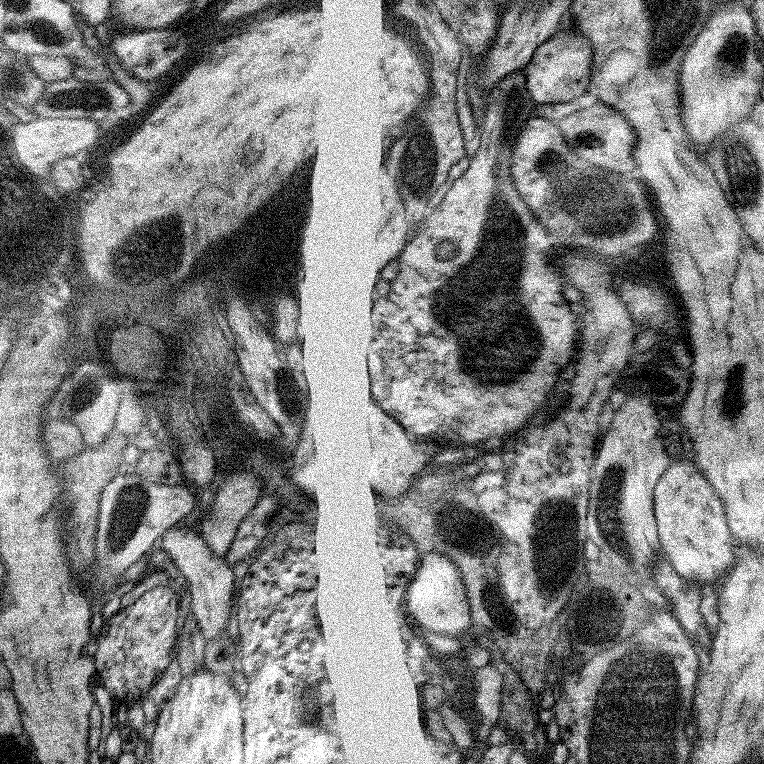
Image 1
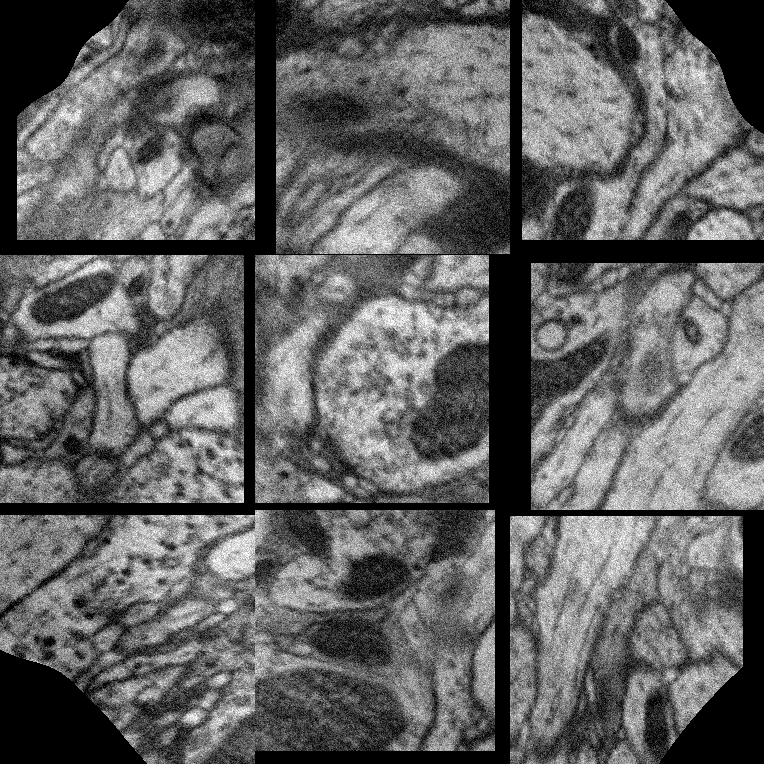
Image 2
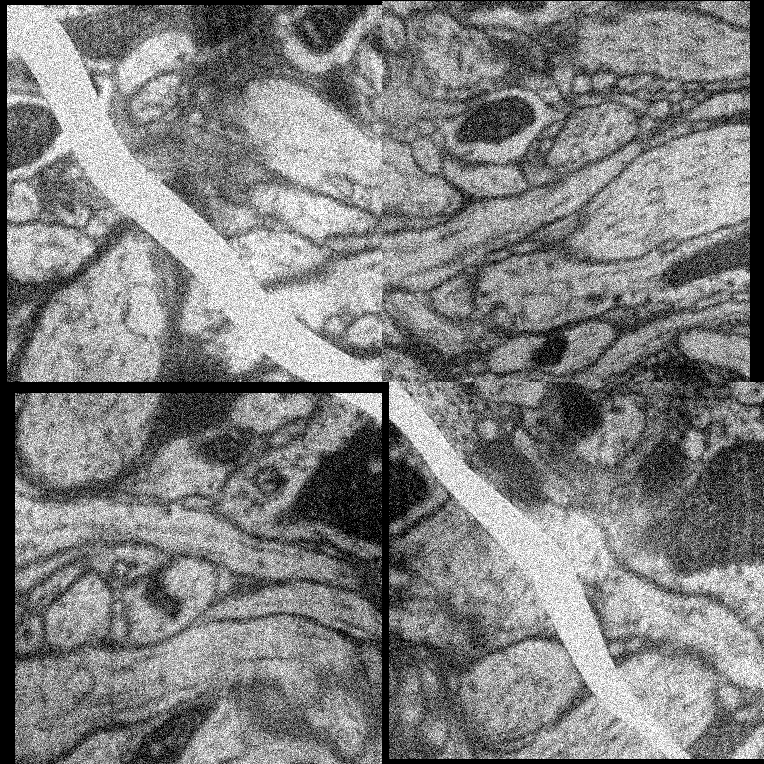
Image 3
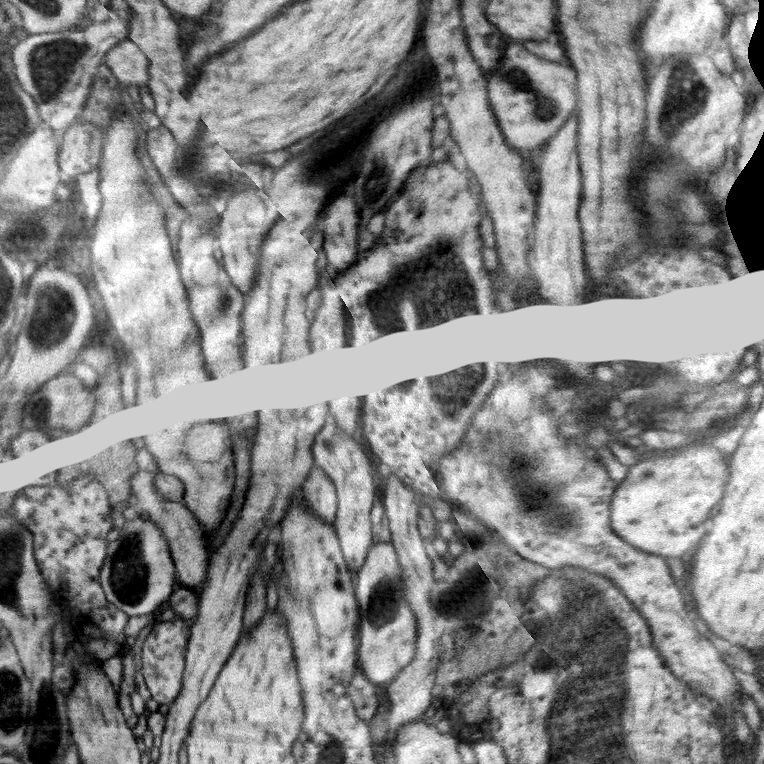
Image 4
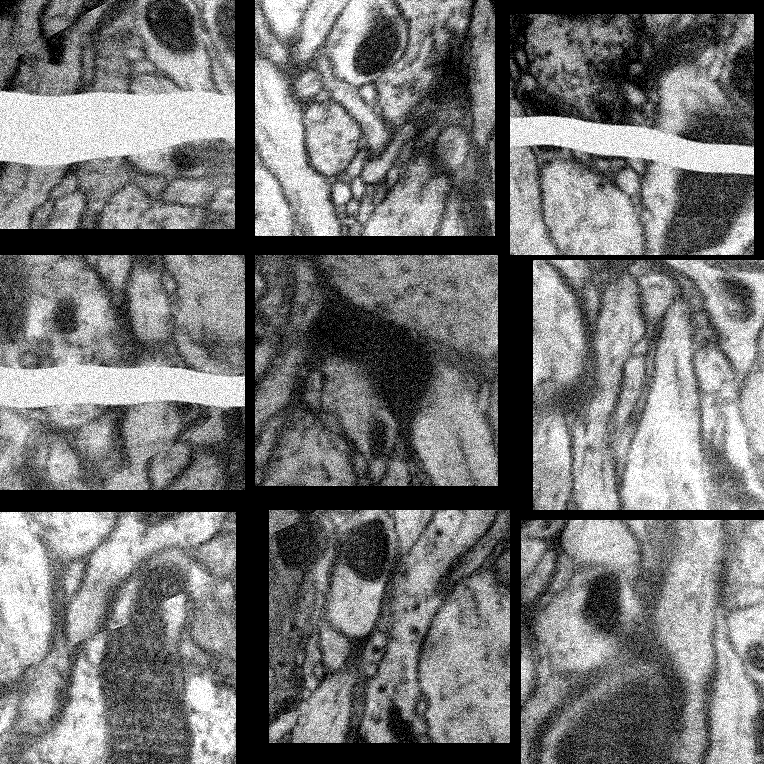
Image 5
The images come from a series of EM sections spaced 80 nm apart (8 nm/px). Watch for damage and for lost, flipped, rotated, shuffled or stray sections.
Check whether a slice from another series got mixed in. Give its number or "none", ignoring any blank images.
none

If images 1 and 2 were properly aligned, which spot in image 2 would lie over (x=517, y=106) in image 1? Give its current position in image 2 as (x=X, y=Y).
(x=674, y=235)

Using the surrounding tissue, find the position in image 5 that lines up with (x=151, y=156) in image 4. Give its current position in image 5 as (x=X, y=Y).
(x=644, y=385)

